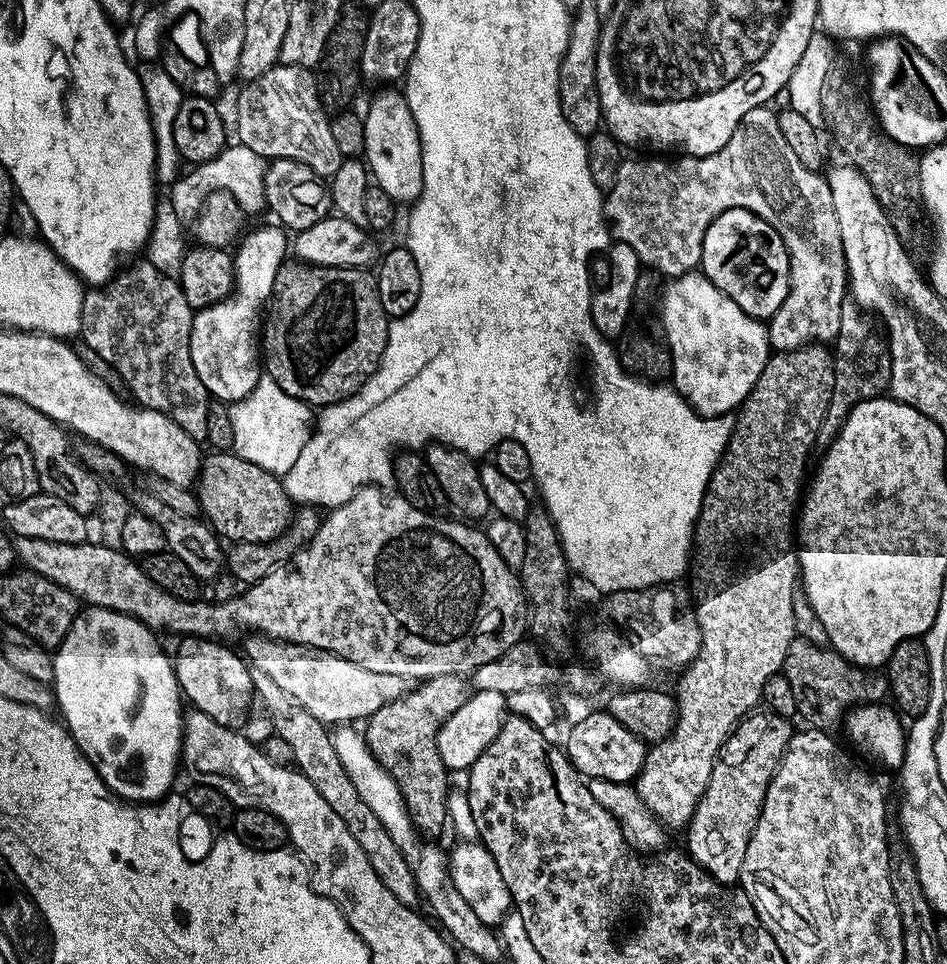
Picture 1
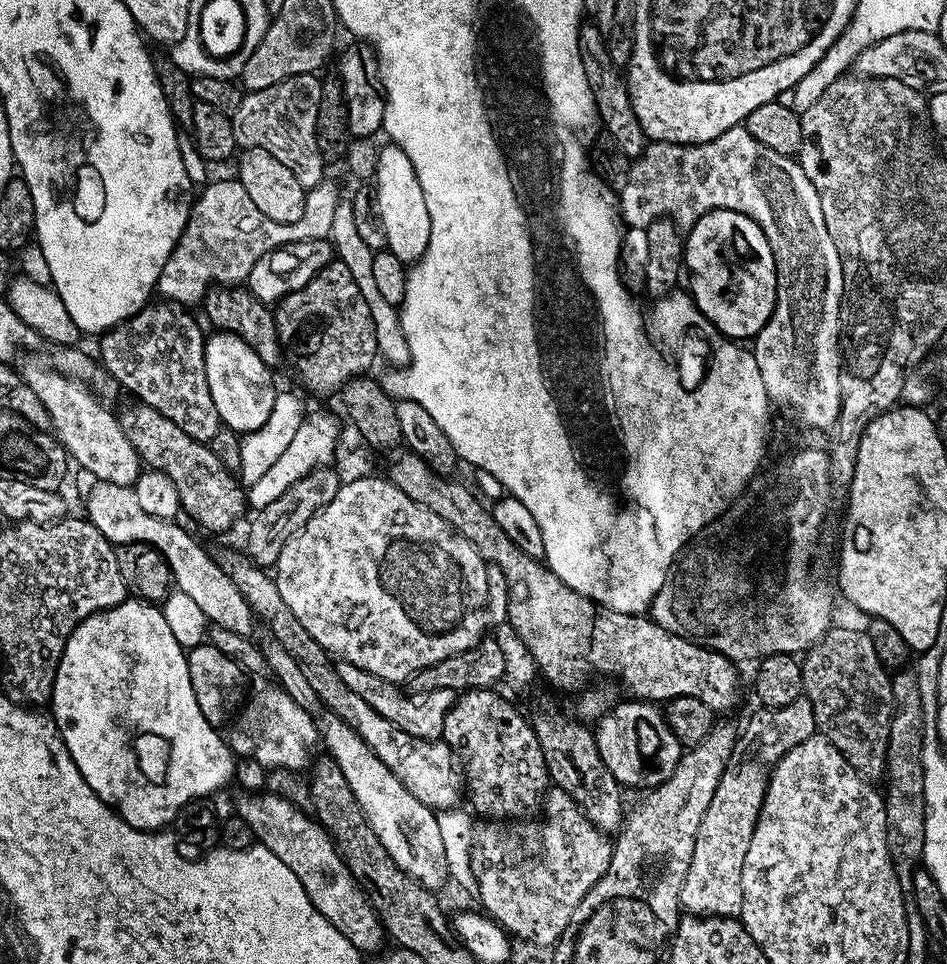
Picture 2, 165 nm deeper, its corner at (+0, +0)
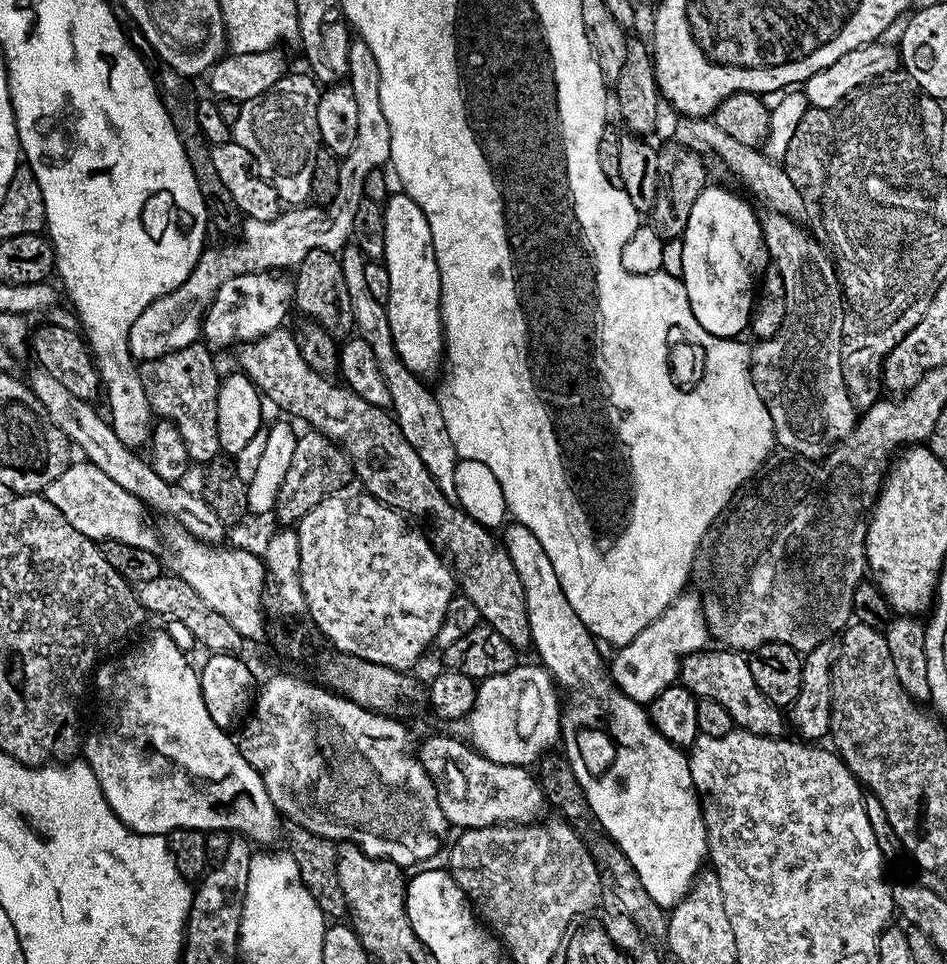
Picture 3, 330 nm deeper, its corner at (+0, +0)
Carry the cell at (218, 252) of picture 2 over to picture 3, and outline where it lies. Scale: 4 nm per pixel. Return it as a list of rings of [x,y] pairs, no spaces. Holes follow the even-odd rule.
[[[353,39],[348,58],[348,75],[346,82],[354,90],[354,102],[358,102],[358,142],[354,142],[354,150],[340,160],[339,186],[334,190],[330,211],[321,205],[304,204],[281,211],[272,220],[260,223],[262,236],[262,254],[260,254],[260,271],[288,270],[297,267],[311,250],[322,249],[339,253],[349,243],[352,234],[354,213],[358,211],[358,202],[366,199],[364,187],[369,187],[374,174],[380,167],[390,161],[390,125],[386,122],[386,114],[382,110],[380,97],[380,75],[378,62],[374,62],[374,54],[370,54],[370,46],[362,39]]]

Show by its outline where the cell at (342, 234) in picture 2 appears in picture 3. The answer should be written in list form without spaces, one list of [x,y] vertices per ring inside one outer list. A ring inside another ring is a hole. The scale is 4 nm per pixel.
[[[351,242],[345,244],[340,256],[340,265],[346,278],[352,313],[356,319],[355,331],[359,339],[370,342],[370,350],[374,350],[374,356],[378,358],[382,374],[390,386],[392,398],[390,408],[395,415],[396,425],[402,430],[402,434],[406,434],[410,446],[418,450],[418,458],[426,462],[426,468],[430,470],[440,489],[449,498],[455,497],[454,470],[458,457],[454,450],[454,442],[450,442],[450,430],[446,430],[446,418],[440,409],[437,393],[432,393],[424,385],[427,383],[412,372],[400,356],[388,321],[388,309],[382,301],[374,298],[374,294],[370,294],[369,288],[366,287],[366,258],[362,250],[358,250]]]

